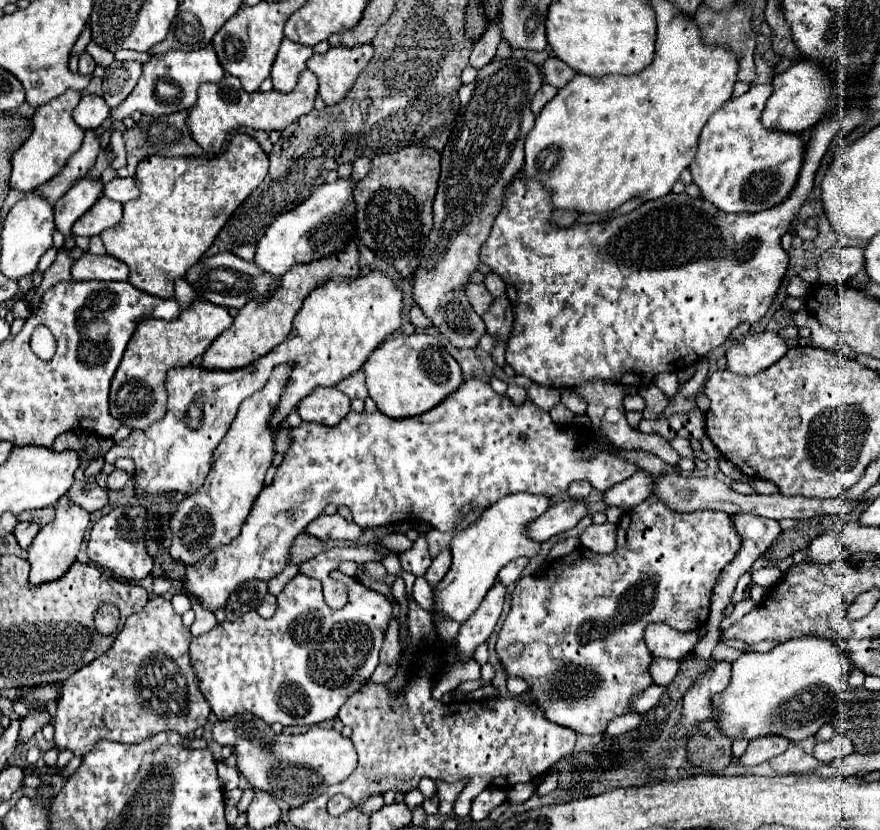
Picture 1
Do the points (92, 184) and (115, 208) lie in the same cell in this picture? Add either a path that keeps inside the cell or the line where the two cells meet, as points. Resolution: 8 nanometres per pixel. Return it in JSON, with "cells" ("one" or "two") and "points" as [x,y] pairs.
{"cells":"two","points":[[74,236],[72,227],[76,224],[76,221],[83,217],[84,213],[87,213],[102,195]]}

